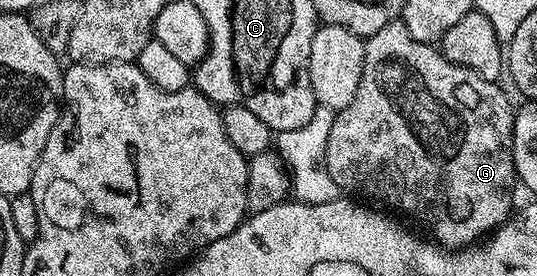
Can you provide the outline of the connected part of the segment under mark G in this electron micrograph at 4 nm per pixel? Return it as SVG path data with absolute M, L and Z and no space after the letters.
M404 21L379 28L379 32L365 38L363 76L355 100L333 116L325 157L331 180L335 180L338 191L346 195L360 196L382 207L390 206L385 208L422 222L434 234L430 235L446 248L471 246L484 239L502 226L515 210L515 106L499 87L497 82L488 82L471 72L471 68L447 60L436 45L415 40L415 36L407 32Z

